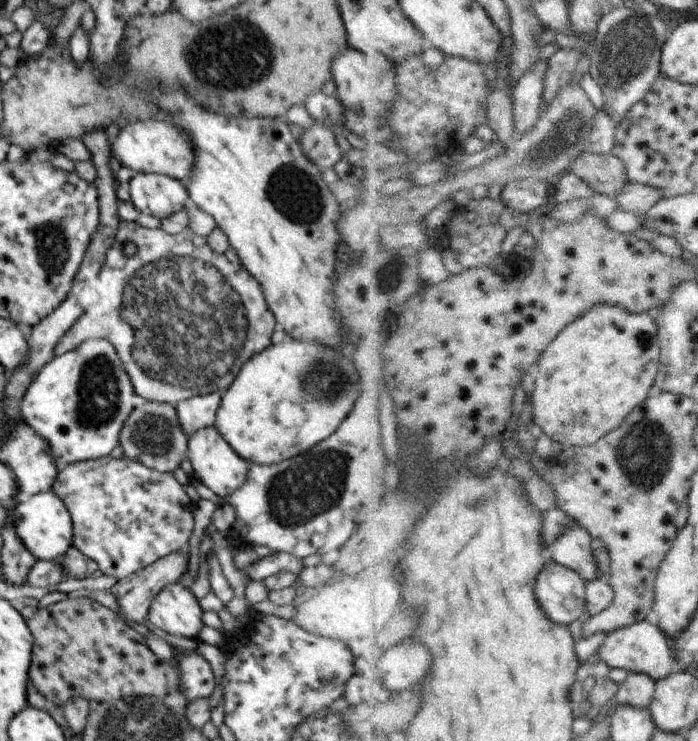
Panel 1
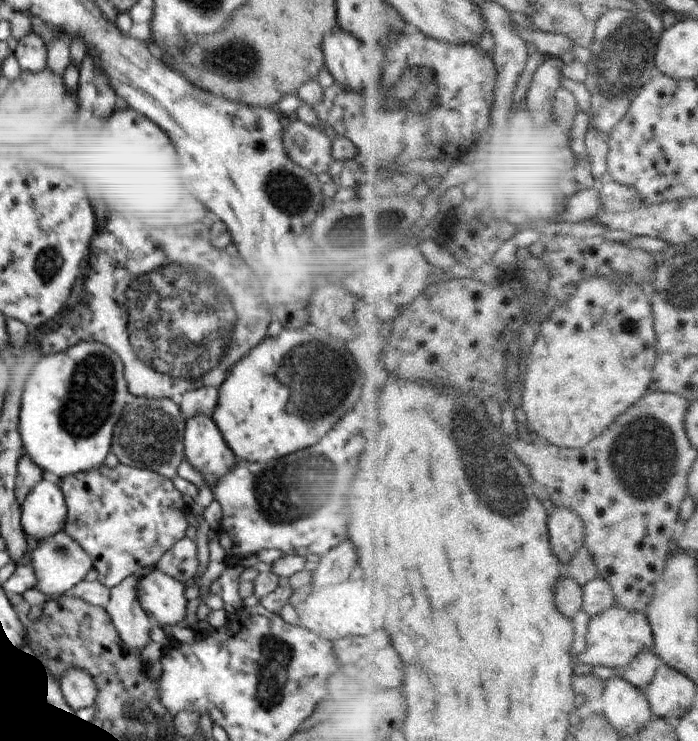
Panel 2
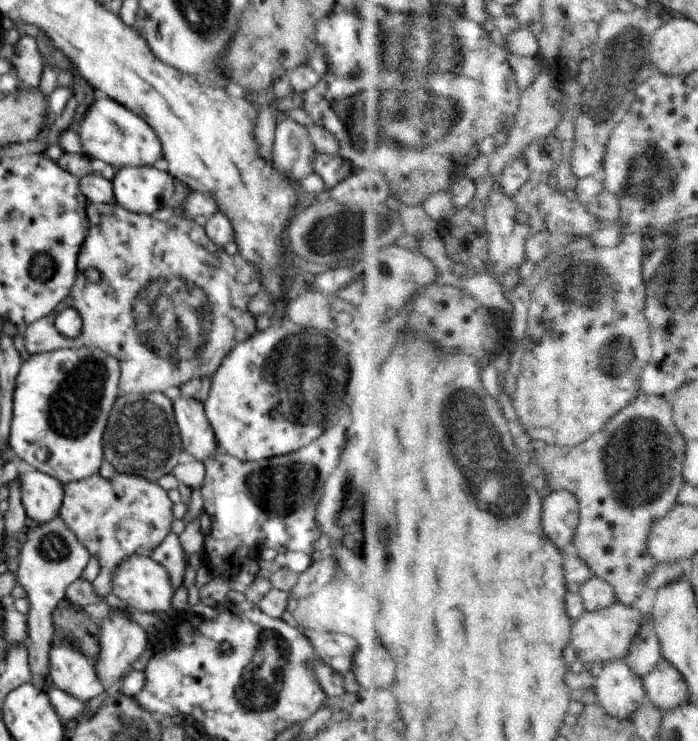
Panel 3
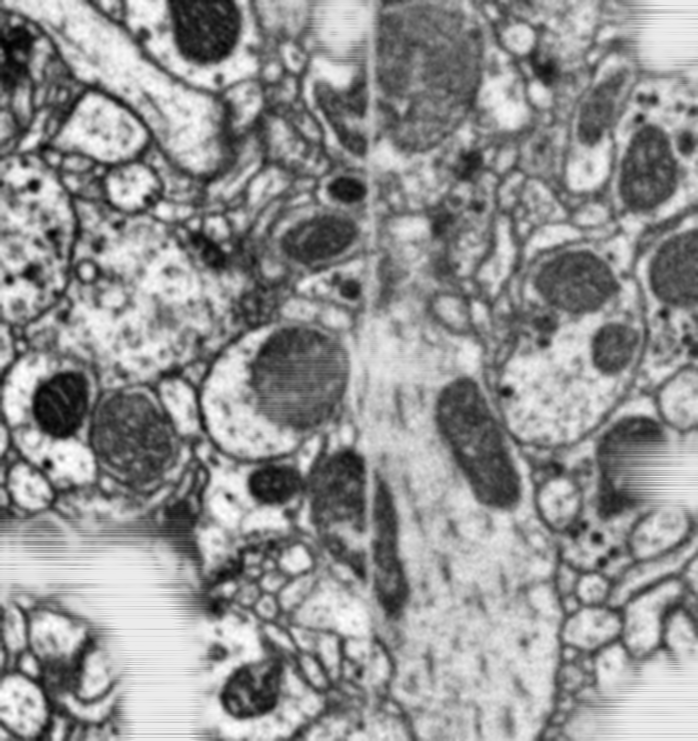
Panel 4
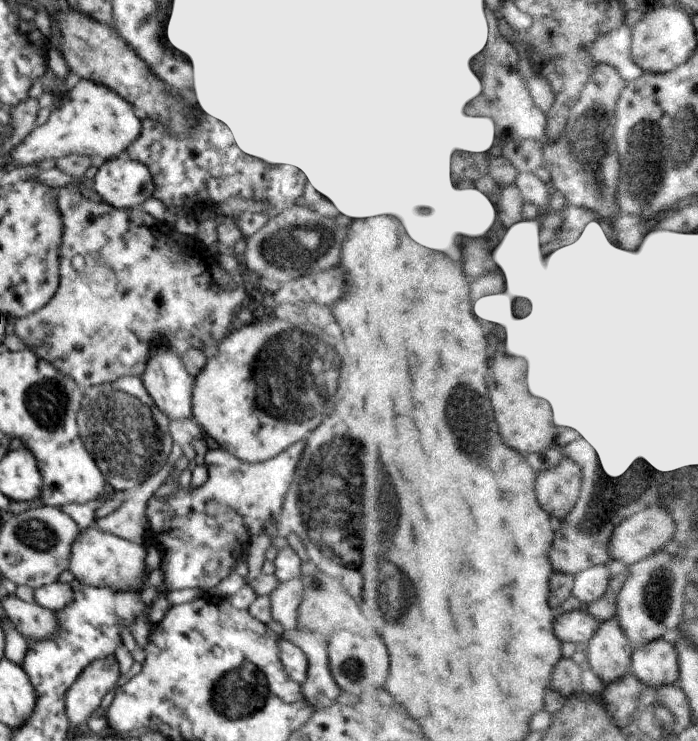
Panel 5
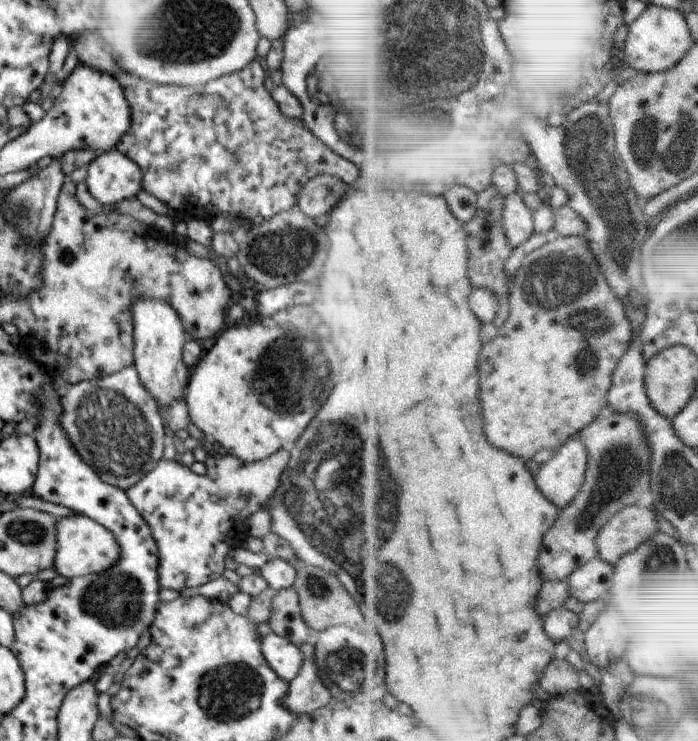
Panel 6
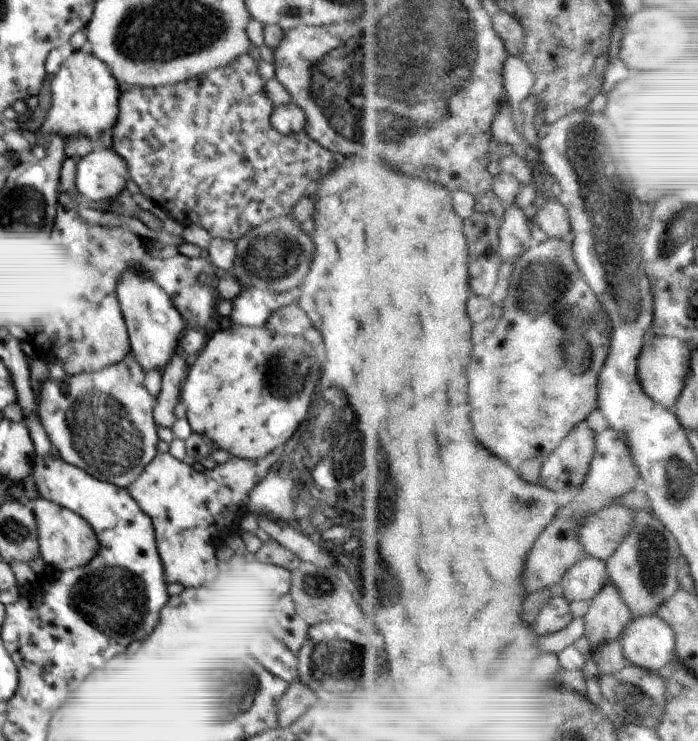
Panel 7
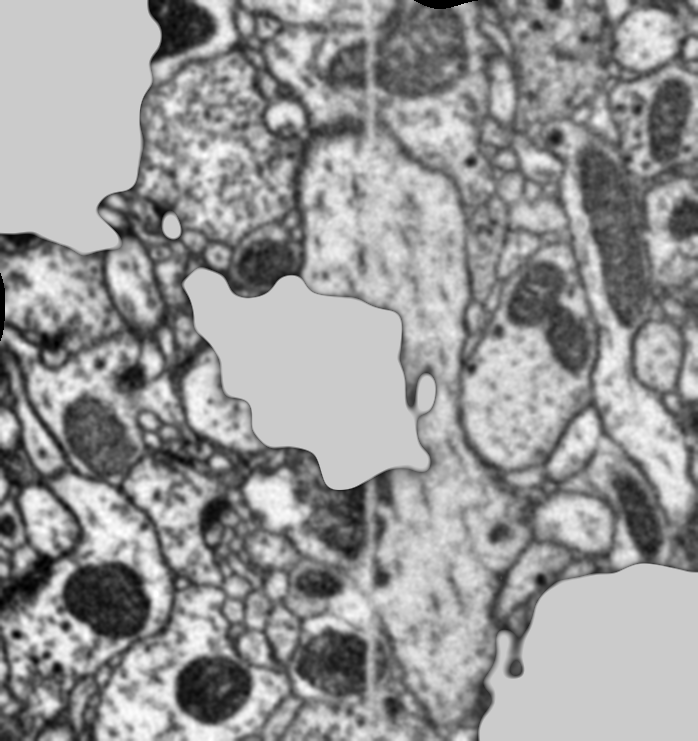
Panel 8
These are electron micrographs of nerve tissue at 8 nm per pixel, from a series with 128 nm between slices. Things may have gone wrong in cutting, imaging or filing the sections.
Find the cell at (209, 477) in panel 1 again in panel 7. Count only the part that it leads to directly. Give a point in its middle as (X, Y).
(155, 326)

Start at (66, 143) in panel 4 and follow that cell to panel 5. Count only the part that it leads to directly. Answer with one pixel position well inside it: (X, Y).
(91, 120)

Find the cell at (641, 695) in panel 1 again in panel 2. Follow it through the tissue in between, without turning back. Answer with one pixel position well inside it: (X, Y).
(642, 672)

